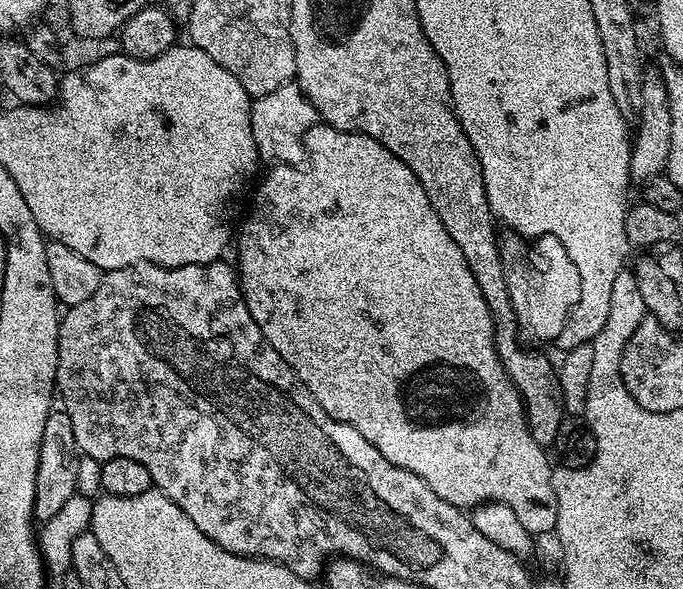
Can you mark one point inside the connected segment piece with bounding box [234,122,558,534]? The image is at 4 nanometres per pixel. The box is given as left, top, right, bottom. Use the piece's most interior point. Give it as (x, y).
(350, 275)

